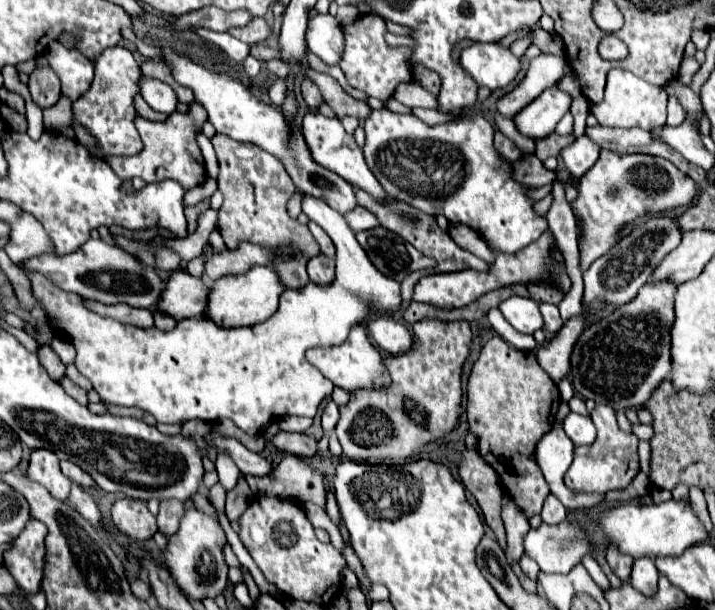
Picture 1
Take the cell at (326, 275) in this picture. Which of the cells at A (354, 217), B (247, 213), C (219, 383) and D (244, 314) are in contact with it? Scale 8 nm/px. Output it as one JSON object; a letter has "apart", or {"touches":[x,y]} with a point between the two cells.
{"A":"apart","B":{"touches":[306,265]},"C":{"touches":[327,282]},"D":"apart"}

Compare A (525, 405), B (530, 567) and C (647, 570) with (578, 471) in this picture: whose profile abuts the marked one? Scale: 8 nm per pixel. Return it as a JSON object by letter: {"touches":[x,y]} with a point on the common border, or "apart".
{"A":"apart","B":"apart","C":"apart"}

